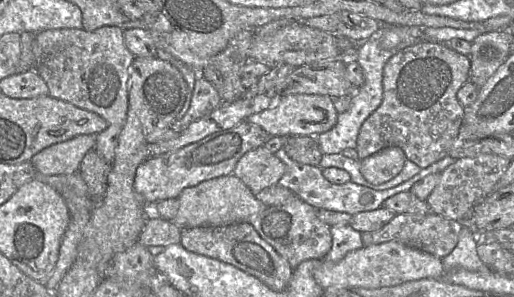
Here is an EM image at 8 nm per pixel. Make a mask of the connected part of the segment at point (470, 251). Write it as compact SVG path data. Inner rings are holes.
M462 223L457 245L442 261L445 271L454 269L492 271L478 256L477 231L469 223Z

